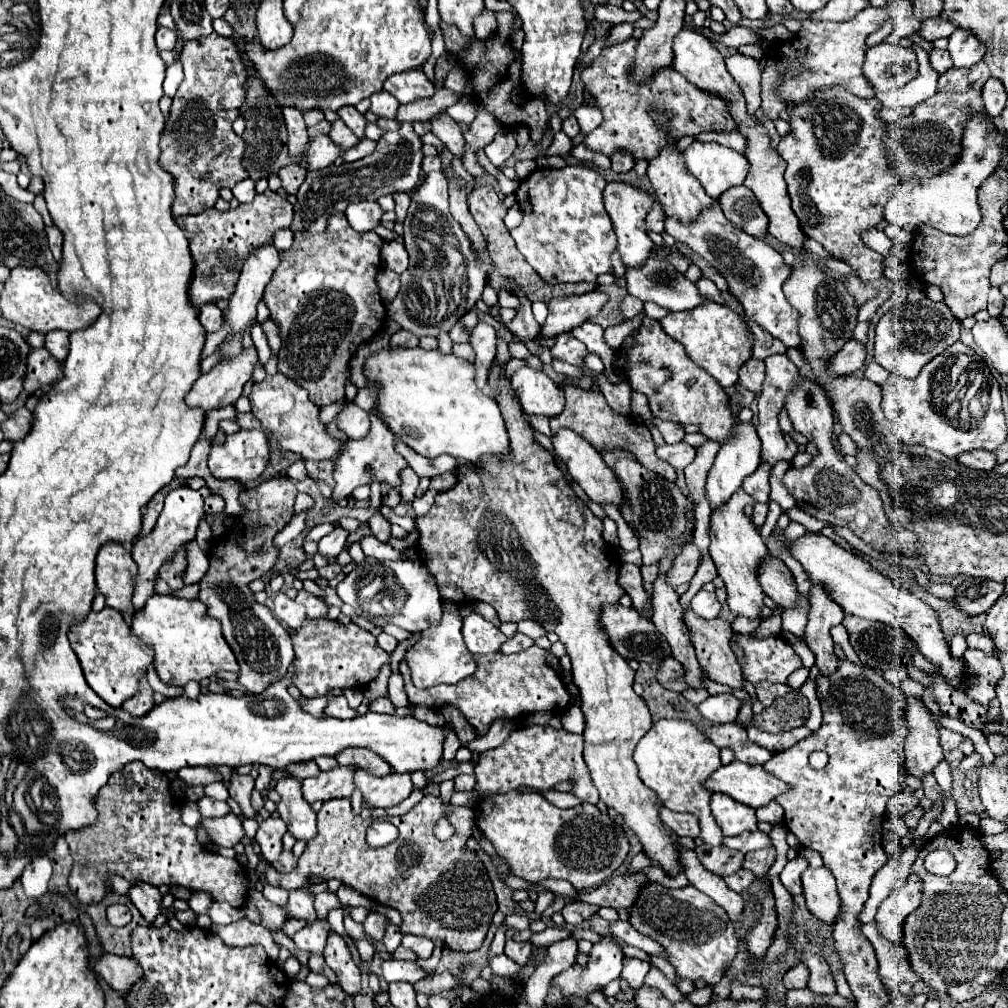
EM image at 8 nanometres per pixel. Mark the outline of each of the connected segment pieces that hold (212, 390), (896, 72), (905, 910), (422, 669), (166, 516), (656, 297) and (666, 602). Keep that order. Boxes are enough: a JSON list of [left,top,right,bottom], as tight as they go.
[[186,348,258,412],[862,42,918,92],[874,874,920,946],[404,602,476,690],[132,486,212,610],[626,258,704,312],[652,578,704,688]]

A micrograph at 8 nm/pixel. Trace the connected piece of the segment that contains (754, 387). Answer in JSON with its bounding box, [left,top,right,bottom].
[738,358,766,392]

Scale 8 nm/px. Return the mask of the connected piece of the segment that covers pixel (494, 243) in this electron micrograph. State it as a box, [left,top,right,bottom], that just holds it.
[468,182,596,304]

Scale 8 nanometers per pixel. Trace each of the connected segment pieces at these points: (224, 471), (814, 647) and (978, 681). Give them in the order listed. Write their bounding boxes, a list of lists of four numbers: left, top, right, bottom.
[[208,430,270,482],[806,584,844,676],[962,650,1002,708]]

